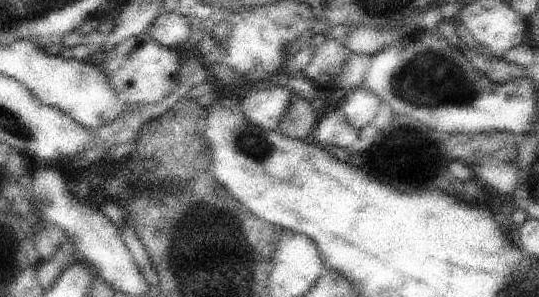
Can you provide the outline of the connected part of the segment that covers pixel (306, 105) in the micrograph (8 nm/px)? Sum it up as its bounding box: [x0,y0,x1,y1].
[279,95,317,141]

